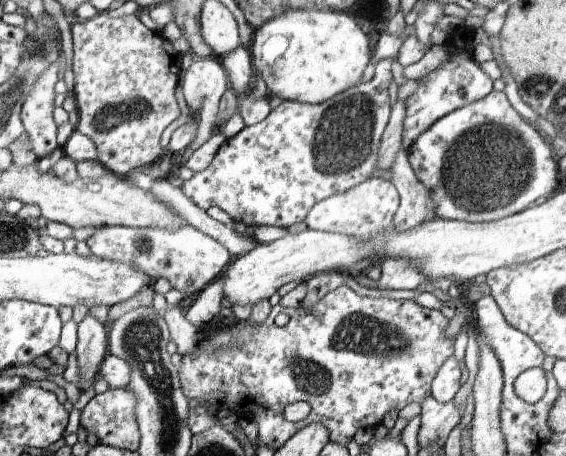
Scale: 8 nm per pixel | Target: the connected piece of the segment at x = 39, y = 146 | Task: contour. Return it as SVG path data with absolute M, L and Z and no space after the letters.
M59 57L47 67L35 81L33 89L23 101L20 118L25 135L31 143L31 151L37 161L51 155L57 149L57 125L53 121L53 99L55 99L55 83L57 83L57 69L60 69Z

